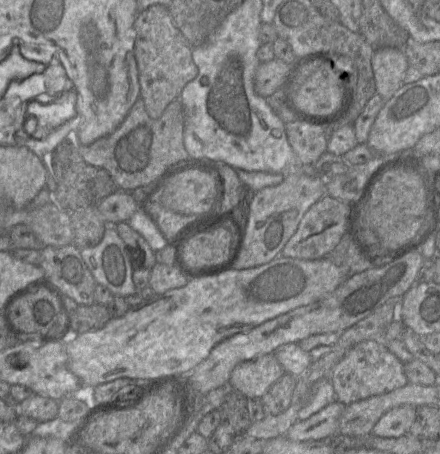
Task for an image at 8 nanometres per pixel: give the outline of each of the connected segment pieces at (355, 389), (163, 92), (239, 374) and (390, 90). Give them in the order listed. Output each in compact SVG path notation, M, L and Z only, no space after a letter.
M366 340L353 346L330 375L337 400L345 405L407 385L404 363L389 351L382 340Z
M151 5L139 12L134 21L134 56L140 83L140 98L152 119L158 119L170 102L179 99L184 86L198 74L192 46L176 27L166 6Z
M268 353L237 364L229 383L248 398L261 398L284 373L274 353Z
M402 48L375 49L372 56L372 68L376 92L383 97L384 104L404 85L404 77L409 66Z

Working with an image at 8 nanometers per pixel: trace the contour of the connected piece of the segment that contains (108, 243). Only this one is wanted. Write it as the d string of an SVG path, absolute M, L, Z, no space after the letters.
M106 224L101 242L96 246L81 249L80 254L96 282L106 286L114 295L126 297L137 291L132 279L133 257L140 253L127 247L116 230L116 224Z

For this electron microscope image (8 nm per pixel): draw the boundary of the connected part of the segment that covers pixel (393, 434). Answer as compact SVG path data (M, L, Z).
M403 405L387 411L372 429L371 435L383 438L398 438L409 434L416 418L416 408Z

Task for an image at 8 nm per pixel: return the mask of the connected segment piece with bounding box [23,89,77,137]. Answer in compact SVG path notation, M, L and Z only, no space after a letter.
M74 89L62 91L61 94L50 98L50 104L40 104L35 100L30 101L26 107L26 117L23 121L25 133L28 133L28 123L38 123L37 129L45 128L43 134L39 137L46 136L52 129L59 126L63 122L76 116L77 93Z

